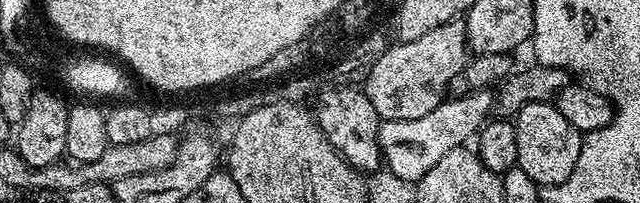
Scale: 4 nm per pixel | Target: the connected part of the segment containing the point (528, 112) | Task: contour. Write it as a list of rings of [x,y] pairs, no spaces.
[[[550,102],[525,104],[518,114],[514,115],[517,132],[518,166],[540,186],[552,186],[569,180],[569,172],[577,168],[577,156],[581,156],[583,134]]]

